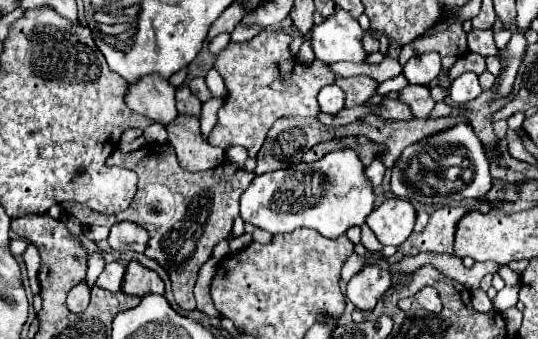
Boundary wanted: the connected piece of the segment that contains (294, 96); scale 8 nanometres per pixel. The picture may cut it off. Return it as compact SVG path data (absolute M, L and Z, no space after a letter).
M261 31L251 41L229 43L229 47L217 55L215 69L225 79L229 97L225 99L225 105L219 111L219 121L209 135L211 145L223 147L223 149L227 149L229 145L243 145L249 151L249 157L255 157L265 141L267 131L271 129L271 125L277 119L289 117L289 115L301 115L301 117L315 117L317 115L317 93L323 85L331 85L335 81L335 75L321 61L313 61L311 67L301 65L295 57L291 57L289 43L291 43L291 35L287 35L287 33Z

